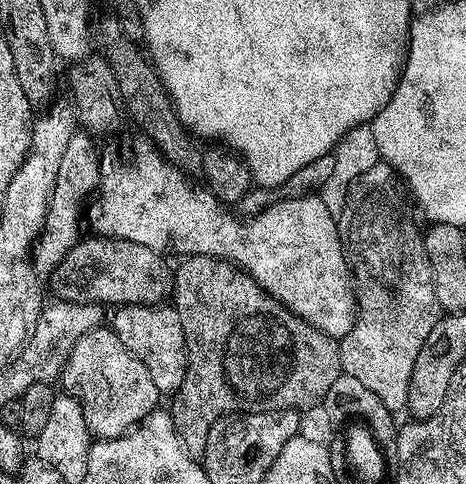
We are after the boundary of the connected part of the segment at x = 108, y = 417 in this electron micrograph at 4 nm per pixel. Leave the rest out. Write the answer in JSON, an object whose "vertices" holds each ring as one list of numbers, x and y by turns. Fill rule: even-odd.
{"vertices":[[97,328,86,332,82,340,74,344,58,382,59,385,64,385,65,395,79,402,88,425,89,435,96,440,122,436,127,430,137,426,150,411,157,409,162,401,160,390,154,388,154,380,150,380,150,372,146,372,142,360,138,360,124,347,122,340,118,340,118,336,111,328]]}

